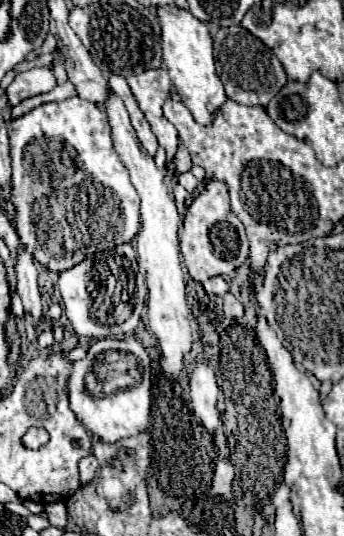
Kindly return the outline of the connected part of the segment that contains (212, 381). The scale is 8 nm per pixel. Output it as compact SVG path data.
M204 362L196 364L190 378L190 402L194 416L210 434L214 434L220 426L220 412L216 410L216 398L218 398L218 384L212 368Z

